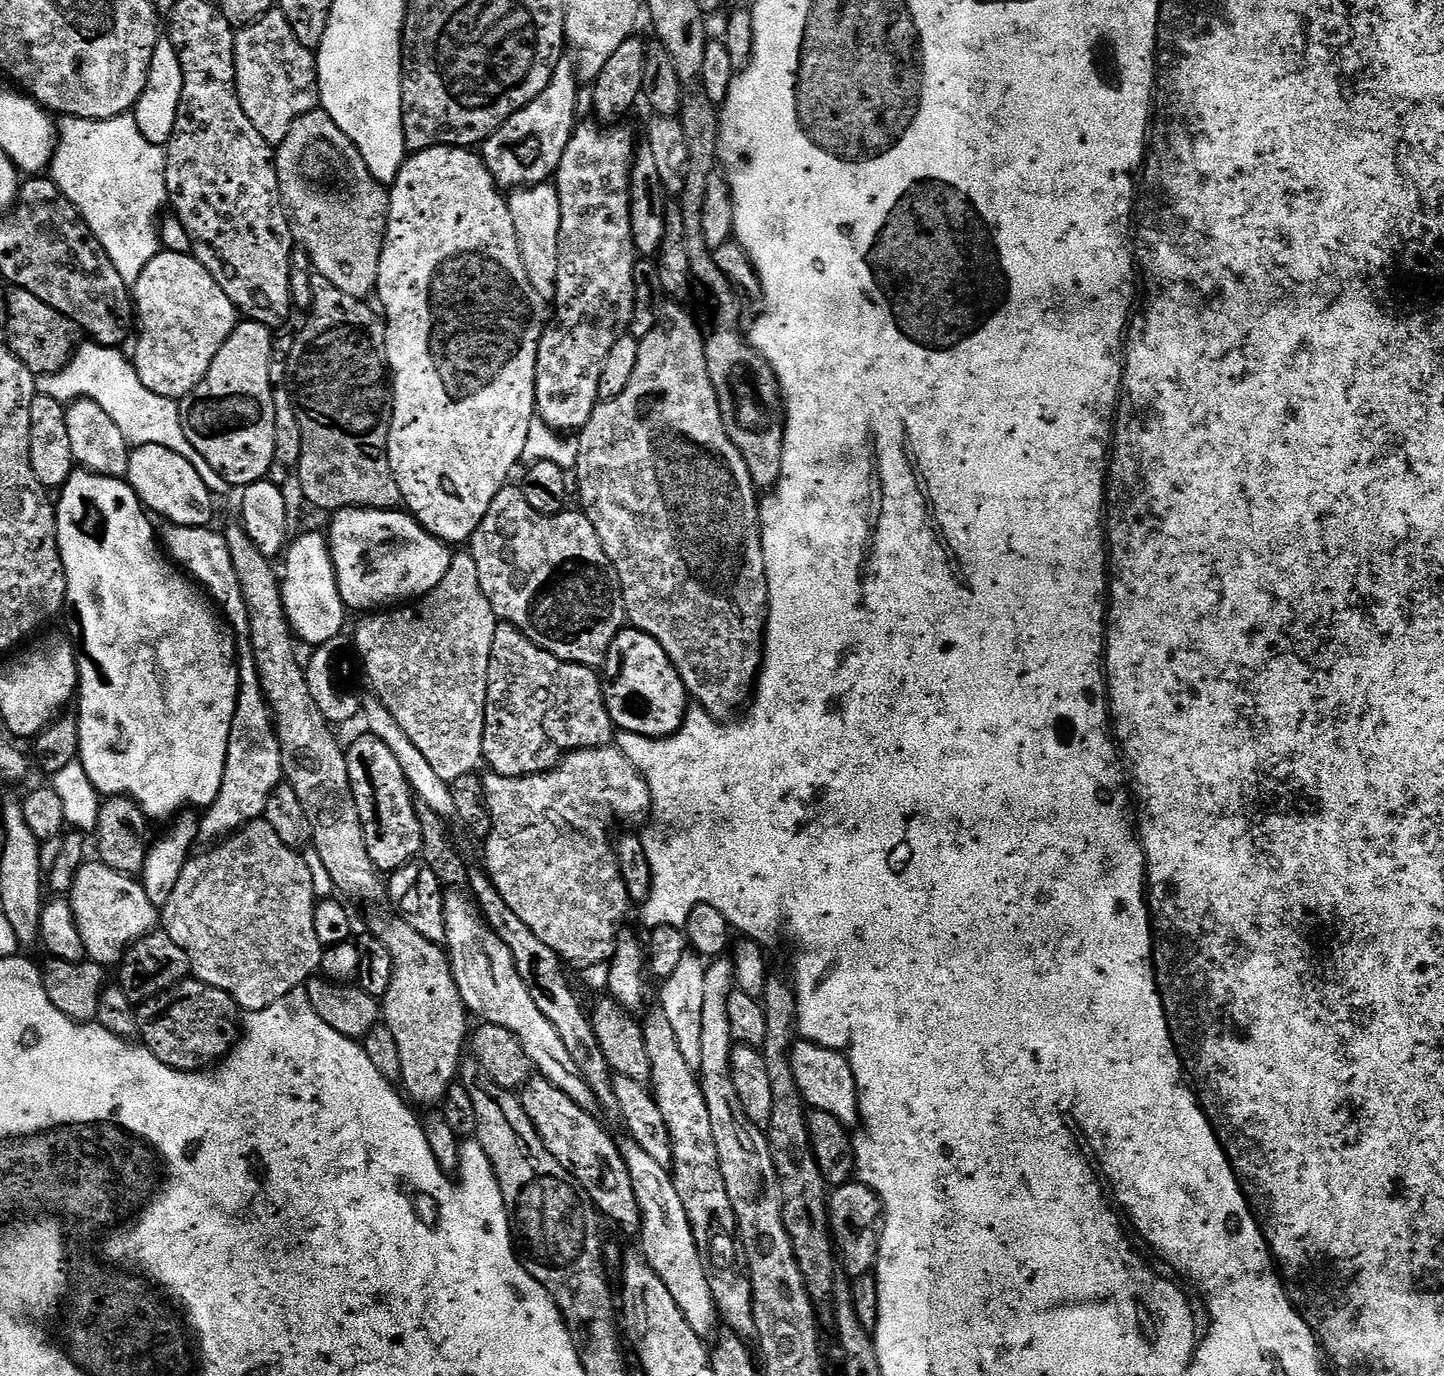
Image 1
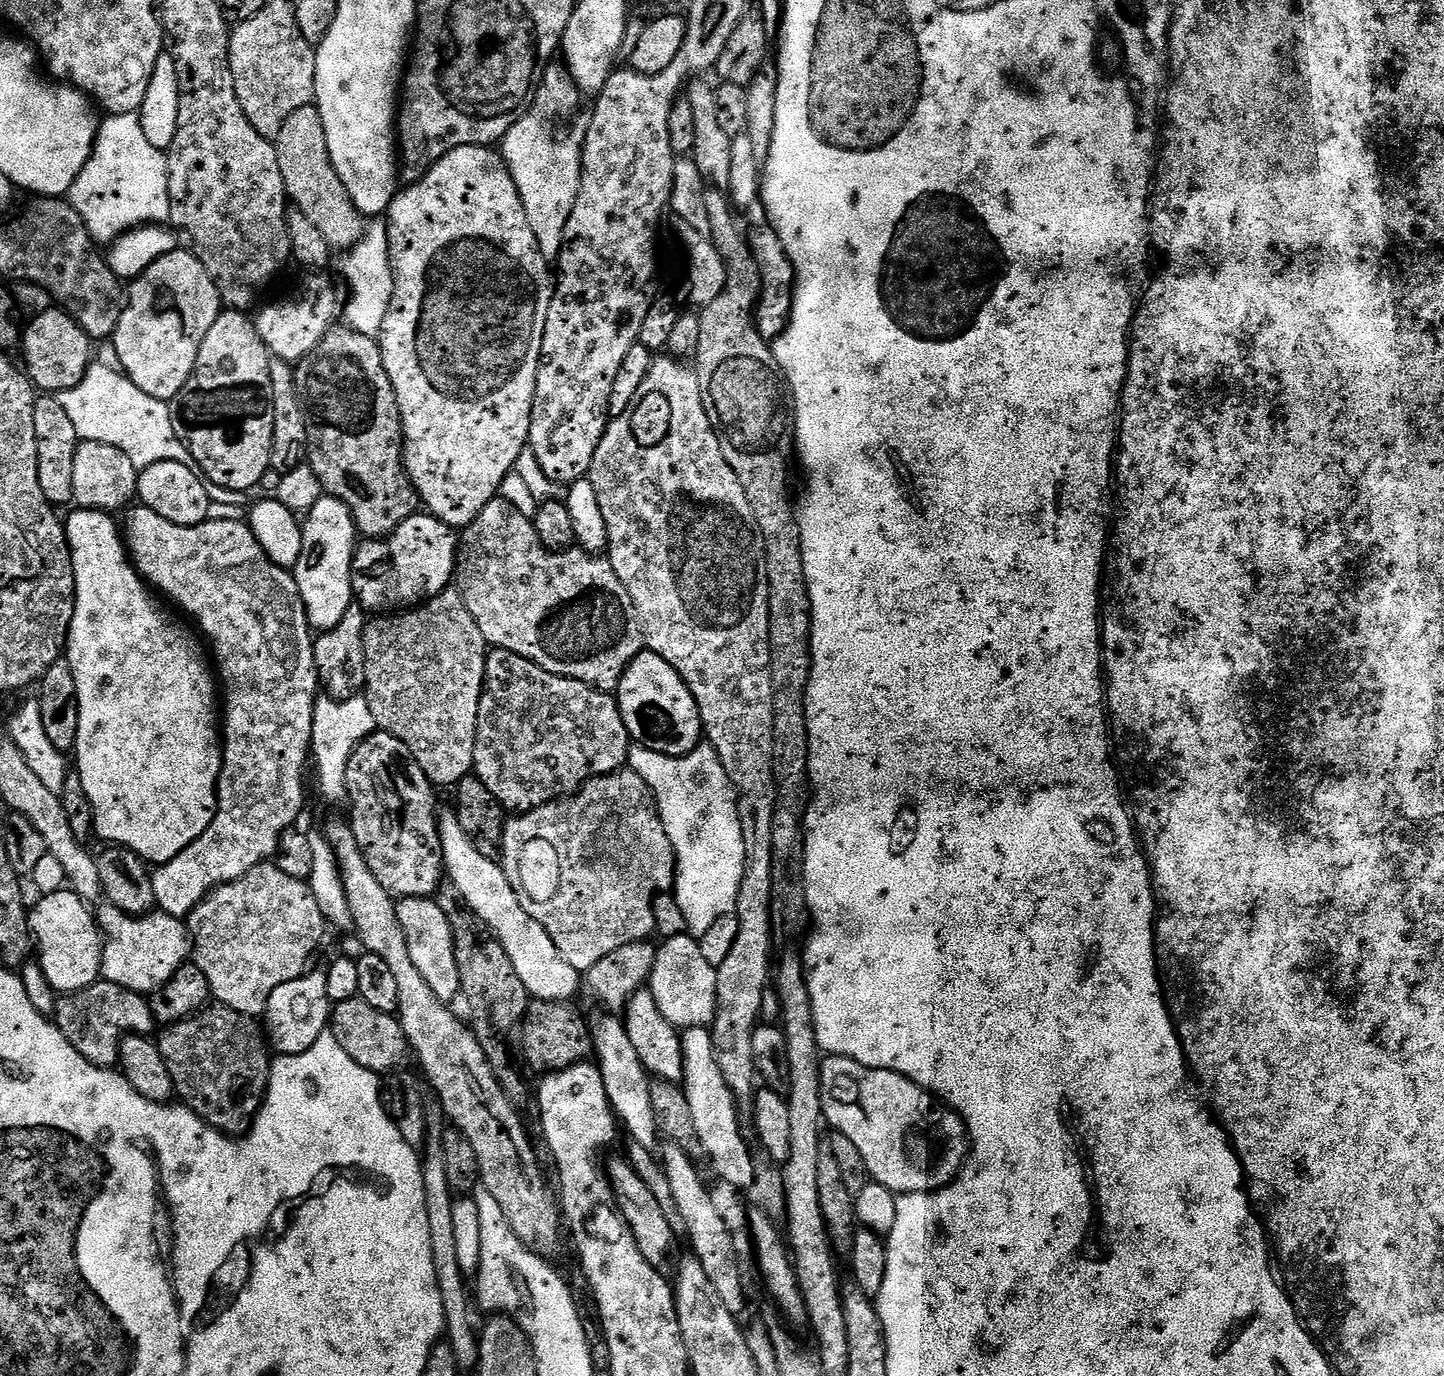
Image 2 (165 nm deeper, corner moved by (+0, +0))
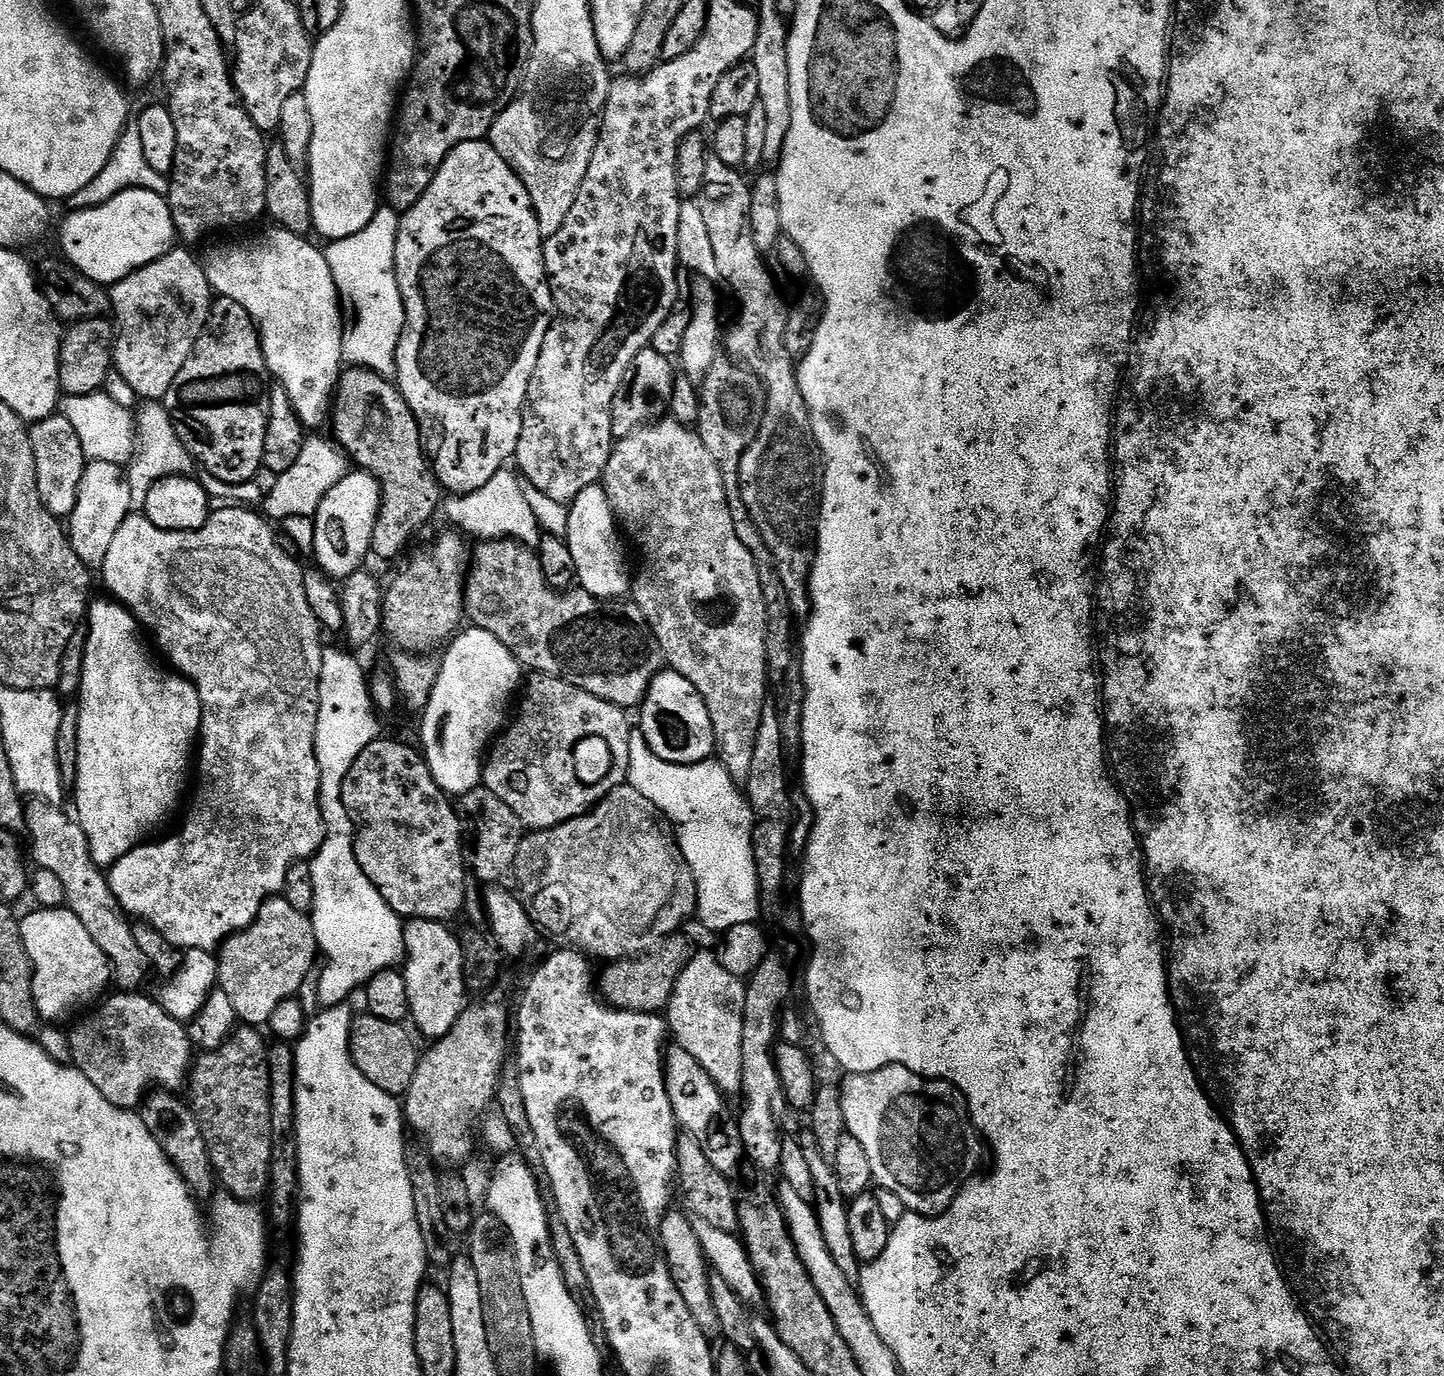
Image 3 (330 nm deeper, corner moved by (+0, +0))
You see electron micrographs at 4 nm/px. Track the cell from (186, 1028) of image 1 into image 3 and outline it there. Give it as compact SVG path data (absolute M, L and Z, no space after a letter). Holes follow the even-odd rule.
M240 1026L228 1037L228 1040L222 1042L220 1046L209 1052L200 1052L195 1057L194 1063L188 1073L186 1081L186 1099L192 1106L192 1113L198 1122L198 1130L202 1130L202 1138L206 1138L206 1150L212 1163L212 1170L215 1179L218 1181L225 1193L233 1196L235 1200L247 1200L256 1202L261 1199L268 1191L268 1179L270 1178L270 1162L272 1161L272 1123L270 1122L270 1070L268 1069L268 1050L269 1041L264 1041L264 1036L259 1027Z

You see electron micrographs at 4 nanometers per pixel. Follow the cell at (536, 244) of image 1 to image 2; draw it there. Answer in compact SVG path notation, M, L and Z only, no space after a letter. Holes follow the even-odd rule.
M549 63L540 85L536 87L536 96L527 112L516 121L502 141L502 162L508 167L509 177L516 187L516 195L522 198L524 218L530 222L534 243L544 255L545 260L552 262L559 257L562 242L566 234L566 222L574 210L574 202L580 189L580 166L584 153L584 139L588 137L589 109L584 108L585 93L581 92L571 76L559 63Z

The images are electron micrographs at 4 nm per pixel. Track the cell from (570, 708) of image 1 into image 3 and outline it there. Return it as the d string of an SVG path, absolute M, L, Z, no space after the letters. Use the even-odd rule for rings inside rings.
M532 672L529 677L519 697L520 709L517 710L516 717L514 712L510 723L495 737L487 753L482 784L498 794L498 798L502 798L502 802L506 802L506 806L510 806L514 814L518 814L525 829L547 832L549 828L565 824L575 816L583 816L607 792L627 781L630 738L634 732L633 729L628 729L629 713L617 704L606 702L545 672Z

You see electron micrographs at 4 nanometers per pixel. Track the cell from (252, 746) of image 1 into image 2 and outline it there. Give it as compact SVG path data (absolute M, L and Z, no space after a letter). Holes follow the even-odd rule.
M144 505L133 507L128 514L126 522L124 521L125 545L137 572L144 577L151 587L154 587L158 592L159 590L164 592L184 611L188 612L198 622L201 628L199 628L199 631L206 638L208 636L212 640L212 648L216 656L215 660L213 654L214 664L218 669L219 683L222 685L222 704L224 700L224 712L222 708L222 755L224 761L220 767L220 782L216 785L216 817L206 830L206 834L202 834L193 844L186 846L186 850L182 850L182 854L178 854L178 858L159 865L151 873L156 908L165 912L167 916L187 918L215 888L220 888L224 884L242 878L254 866L271 861L280 847L282 834L295 825L292 823L299 818L300 811L304 808L304 767L307 764L309 767L310 764L312 723L314 722L318 693L321 691L320 675L316 673L316 663L314 662L314 629L308 620L305 602L302 600L301 590L298 588L295 575L289 569L282 568L274 563L262 550L262 546L258 545L258 540L254 538L251 528L245 521L241 519L238 521L210 518L192 527L184 527L170 522L169 519L163 518Z

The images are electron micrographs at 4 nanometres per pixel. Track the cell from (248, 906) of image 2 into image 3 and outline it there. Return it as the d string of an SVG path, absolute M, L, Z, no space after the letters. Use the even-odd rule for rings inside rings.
M277 894L261 906L260 913L249 928L243 928L240 932L229 936L220 945L216 965L218 987L226 990L226 994L230 997L237 1021L248 1026L264 1026L274 1014L274 1010L282 1006L282 1002L291 1000L297 995L296 991L307 982L312 967L313 972L317 967L316 960L318 964L316 935L311 919L305 913L294 910L294 906L290 906L290 902L286 902L283 895Z

